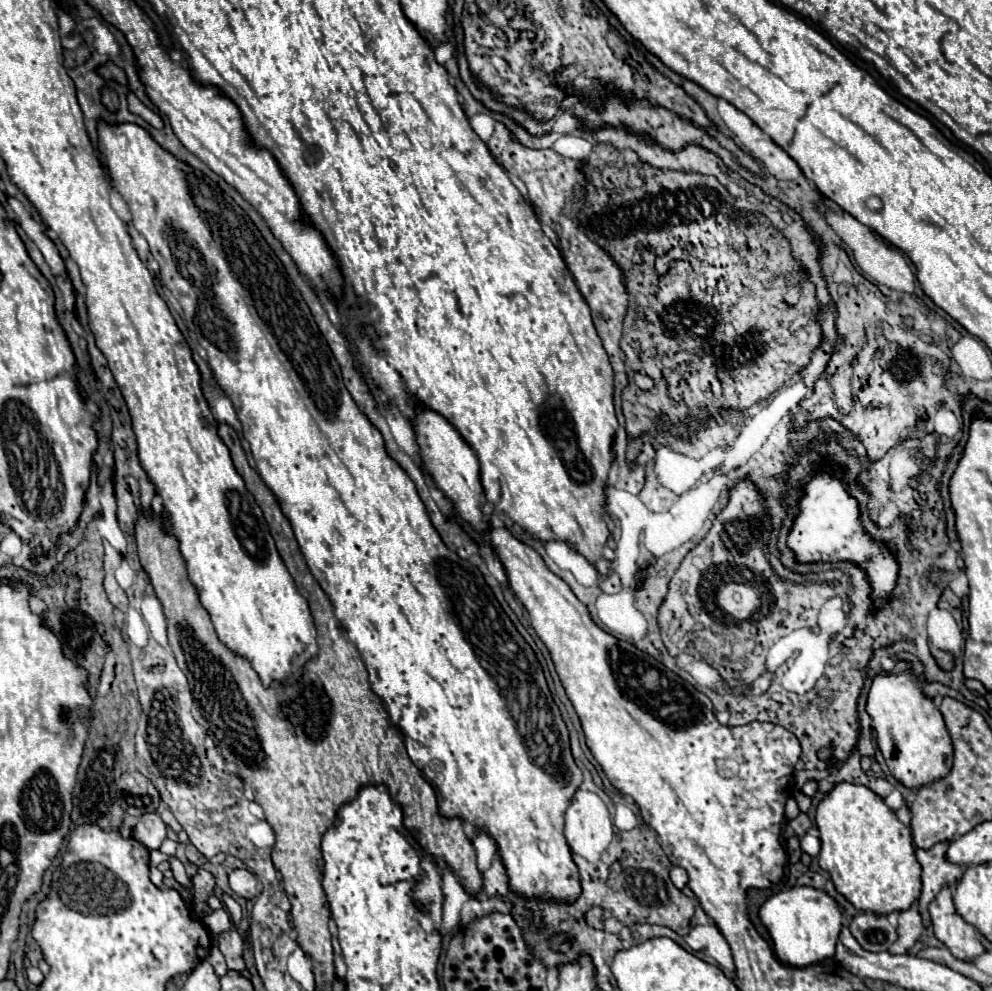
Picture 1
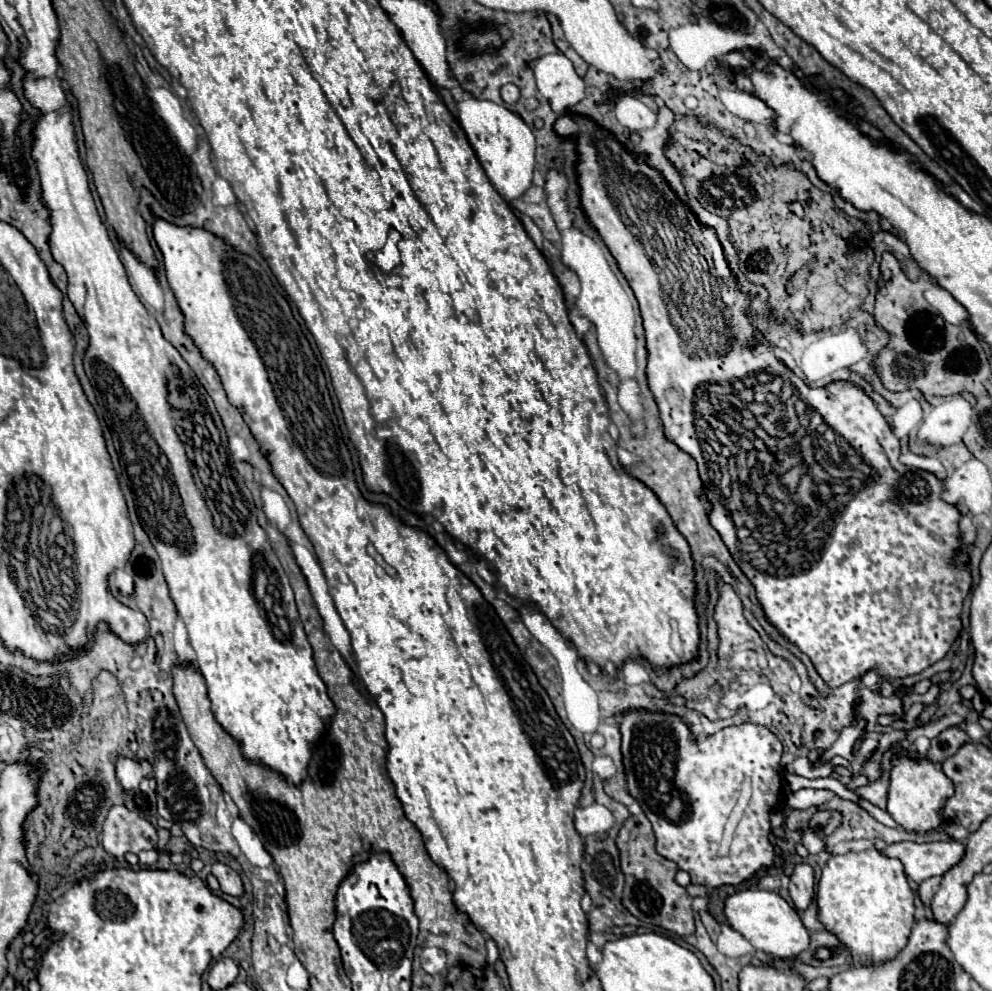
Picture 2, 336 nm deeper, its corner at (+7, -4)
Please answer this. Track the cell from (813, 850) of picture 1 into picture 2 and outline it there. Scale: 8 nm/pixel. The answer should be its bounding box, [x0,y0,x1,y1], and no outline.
[803,830,825,854]

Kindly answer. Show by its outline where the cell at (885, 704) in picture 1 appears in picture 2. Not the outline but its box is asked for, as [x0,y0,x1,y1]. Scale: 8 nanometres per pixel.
[887,750,953,832]

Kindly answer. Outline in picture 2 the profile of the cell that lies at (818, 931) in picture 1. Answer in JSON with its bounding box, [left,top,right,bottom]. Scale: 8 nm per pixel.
[725,890,809,958]

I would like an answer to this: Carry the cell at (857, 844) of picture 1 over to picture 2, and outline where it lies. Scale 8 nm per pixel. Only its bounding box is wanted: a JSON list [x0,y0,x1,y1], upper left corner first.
[817,846,915,962]

